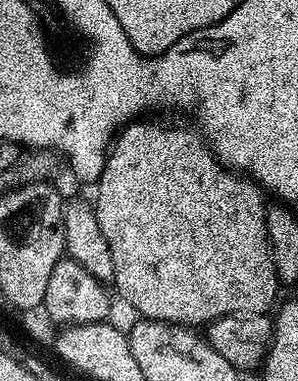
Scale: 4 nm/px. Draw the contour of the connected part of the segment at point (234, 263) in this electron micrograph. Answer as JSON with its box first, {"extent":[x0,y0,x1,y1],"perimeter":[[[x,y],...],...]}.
{"extent":[94,120,278,328],"perimeter":[[[133,120],[119,131],[118,137],[111,143],[104,159],[104,170],[100,174],[100,181],[94,186],[96,190],[94,205],[98,224],[102,224],[102,236],[106,236],[106,244],[110,244],[110,256],[114,256],[112,282],[114,290],[116,286],[115,293],[117,295],[120,293],[137,310],[140,318],[153,318],[159,322],[172,322],[176,326],[189,328],[204,328],[208,323],[231,314],[268,314],[277,305],[278,279],[272,259],[272,247],[268,244],[266,232],[268,206],[266,201],[264,202],[265,191],[261,190],[251,178],[233,172],[221,164],[212,153],[212,147],[191,125],[190,127],[163,126],[160,122],[144,121],[148,120]]]}

